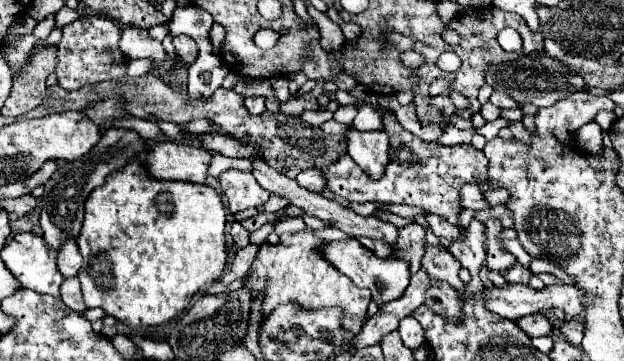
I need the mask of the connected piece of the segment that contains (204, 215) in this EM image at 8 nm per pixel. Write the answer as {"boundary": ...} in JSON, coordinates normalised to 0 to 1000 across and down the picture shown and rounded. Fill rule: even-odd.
{"boundary":[[[224,435],[208,440],[196,468],[179,474],[170,490],[170,507],[163,518],[154,518],[138,562],[135,562],[135,618],[131,618],[131,640],[128,657],[122,662],[125,690],[135,712],[135,740],[128,745],[128,784],[131,784],[131,817],[141,850],[160,850],[170,861],[170,873],[186,878],[189,889],[208,900],[208,906],[237,906],[237,900],[263,900],[269,889],[276,889],[288,861],[298,861],[311,828],[311,817],[317,817],[330,789],[343,784],[353,773],[359,734],[362,734],[362,668],[359,668],[359,623],[362,623],[362,584],[356,573],[356,551],[353,540],[333,518],[333,512],[314,512],[314,507],[298,507],[298,501],[260,501],[260,496],[247,496],[237,474],[234,457]]]}

